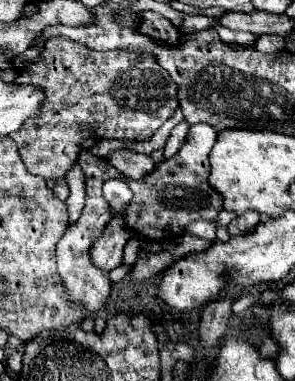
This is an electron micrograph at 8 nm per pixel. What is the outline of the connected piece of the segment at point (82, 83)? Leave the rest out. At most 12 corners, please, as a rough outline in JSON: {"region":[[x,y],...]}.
{"region":[[45,42],[13,84],[45,94],[11,134],[65,176],[83,140],[149,140],[179,106],[151,52]]}

